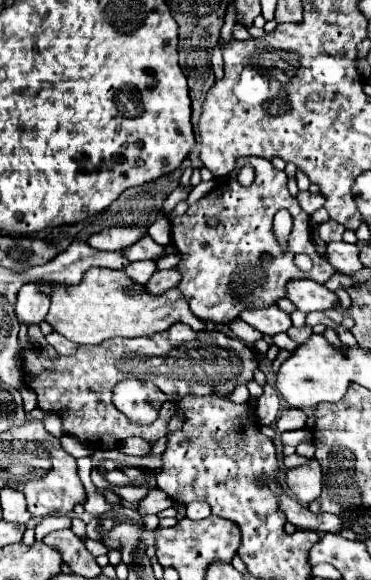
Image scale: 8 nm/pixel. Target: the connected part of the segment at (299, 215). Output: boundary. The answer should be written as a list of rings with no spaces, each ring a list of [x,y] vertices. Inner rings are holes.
[[[263,157],[237,159],[237,167],[229,173],[229,179],[223,183],[223,187],[217,187],[211,195],[201,197],[197,203],[189,205],[189,209],[181,217],[175,217],[171,221],[173,243],[183,257],[183,261],[179,263],[179,271],[181,271],[183,279],[181,279],[177,289],[183,291],[191,311],[203,321],[213,321],[217,325],[231,325],[233,321],[239,319],[241,311],[271,307],[279,299],[287,297],[287,283],[293,281],[293,279],[313,279],[313,281],[319,281],[319,283],[325,283],[335,273],[335,269],[315,251],[315,245],[313,245],[313,239],[311,239],[309,219],[311,217],[299,207],[297,199],[291,197],[291,193],[287,191],[285,171],[277,171],[271,165],[271,161],[267,161]],[[245,163],[251,163],[255,167],[257,177],[255,177],[255,183],[251,187],[241,187],[237,183],[237,173]],[[279,209],[287,209],[293,217],[293,231],[291,231],[291,237],[289,237],[289,253],[281,253],[281,245],[275,241],[273,227],[271,227],[273,225],[273,215]],[[209,217],[217,219],[217,227],[207,225]],[[265,253],[271,257],[271,261],[261,259],[261,255],[265,255]],[[297,253],[305,253],[305,255],[311,257],[311,261],[313,261],[311,271],[301,271],[293,263],[293,257]]]

